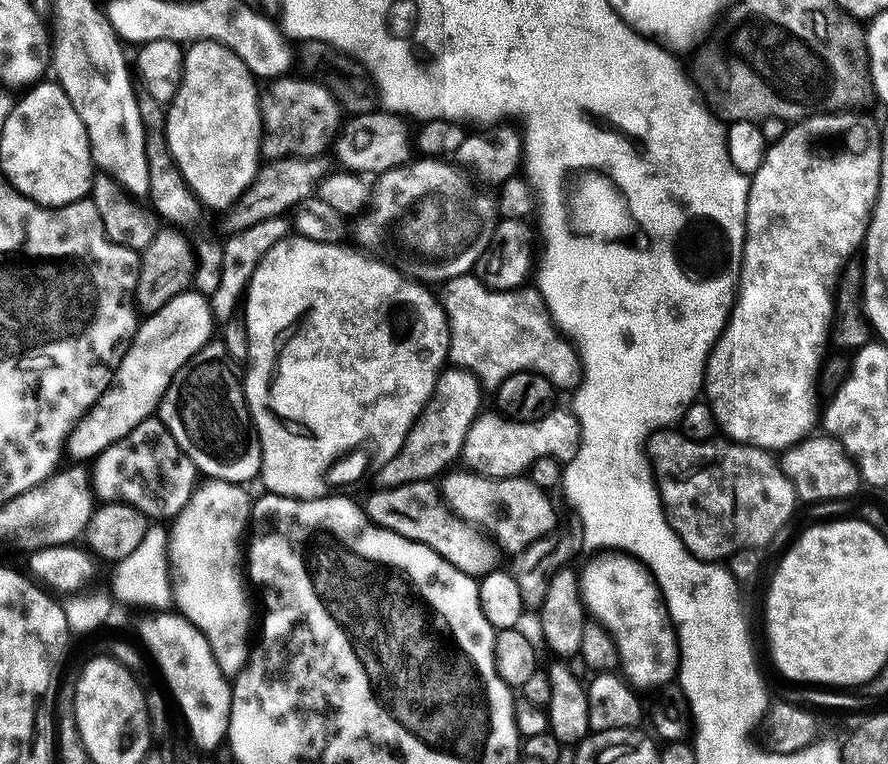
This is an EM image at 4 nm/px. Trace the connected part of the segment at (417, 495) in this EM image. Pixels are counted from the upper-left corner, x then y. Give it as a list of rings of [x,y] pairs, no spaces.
[[[433,481],[410,482],[375,491],[369,494],[368,501],[363,501],[362,507],[376,524],[381,524],[386,530],[394,530],[394,534],[402,534],[402,538],[430,546],[430,550],[442,554],[446,562],[458,566],[458,570],[467,576],[479,578],[487,572],[497,571],[497,545],[476,525],[467,524],[460,516],[455,516]]]

